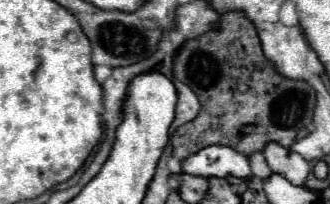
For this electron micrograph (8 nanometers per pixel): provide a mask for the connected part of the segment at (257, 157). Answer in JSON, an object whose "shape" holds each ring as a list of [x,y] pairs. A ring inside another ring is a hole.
{"shape":[[[251,152],[249,154],[249,162],[251,162],[251,170],[253,170],[253,176],[257,176],[257,178],[267,178],[269,174],[271,174],[271,170],[269,170],[269,166],[267,166],[267,162],[263,160],[263,154],[261,152]]]}

